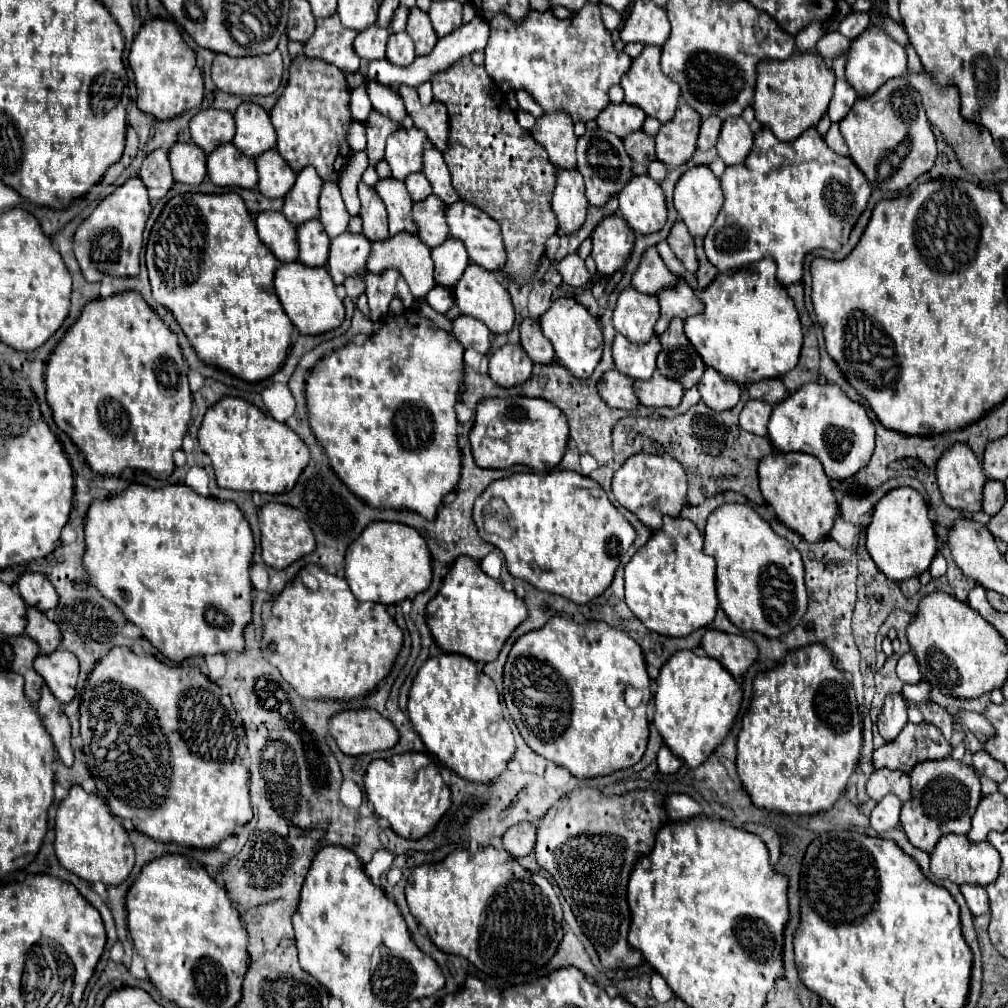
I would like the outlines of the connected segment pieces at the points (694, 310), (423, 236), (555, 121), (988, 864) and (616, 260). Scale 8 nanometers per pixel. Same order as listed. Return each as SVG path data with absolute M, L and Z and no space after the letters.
M680 282L676 288L666 290L664 294L658 294L660 300L660 320L656 324L656 334L666 332L668 324L672 318L690 318L696 314L704 312L704 304L700 302L700 298L692 292L692 288L688 286L688 282Z
M434 194L428 196L424 202L414 204L414 218L420 226L418 238L430 248L436 248L450 238L450 228L446 224L446 208L446 202L442 202Z
M542 116L536 120L532 138L548 152L550 162L558 170L576 168L576 136L568 116Z
M948 834L942 836L932 850L932 862L930 862L930 872L938 878L952 880L956 884L980 884L988 886L992 880L996 880L1000 870L1000 854L990 842L970 842L968 836L958 836L958 834Z
M606 216L592 232L592 258L600 276L618 272L634 252L634 230L620 216Z

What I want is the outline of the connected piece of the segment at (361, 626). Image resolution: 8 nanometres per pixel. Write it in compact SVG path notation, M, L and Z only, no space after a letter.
M312 564L302 568L302 572L272 600L272 618L266 622L262 636L264 658L280 670L282 678L292 684L302 698L310 700L354 700L370 694L378 682L392 672L402 644L404 634L382 604L358 602L344 578L332 576Z

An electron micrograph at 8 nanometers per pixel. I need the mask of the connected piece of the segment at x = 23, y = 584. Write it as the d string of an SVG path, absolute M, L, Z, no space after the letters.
M22 574L16 582L16 588L28 606L40 608L40 612L52 610L58 606L58 594L54 586L42 574Z

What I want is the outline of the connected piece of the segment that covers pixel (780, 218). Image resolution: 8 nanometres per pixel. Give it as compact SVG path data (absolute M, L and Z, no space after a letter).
M762 128L756 134L754 146L744 164L726 168L722 176L722 190L726 198L724 206L704 238L708 260L718 268L718 272L728 272L770 256L778 266L778 282L784 288L802 280L804 256L808 252L818 248L836 252L848 242L850 232L872 194L868 180L860 176L856 164L852 164L850 158L832 152L816 128L806 130L794 142L780 142L768 128Z

